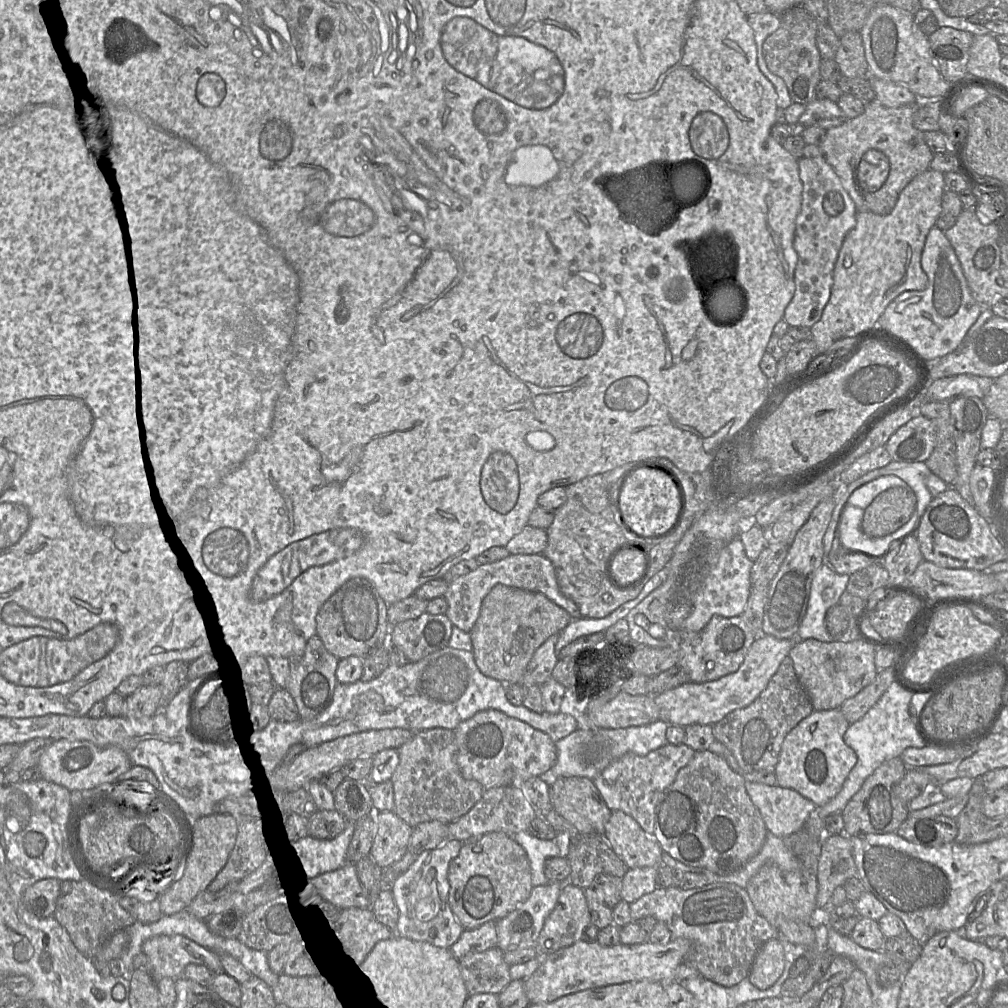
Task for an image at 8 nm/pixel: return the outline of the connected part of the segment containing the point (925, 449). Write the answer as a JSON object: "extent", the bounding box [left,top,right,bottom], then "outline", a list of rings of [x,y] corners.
{"extent":[885,414,935,463],"outline":[[[921,414],[897,429],[885,446],[892,460],[913,463],[926,462],[935,445],[935,425]]]}

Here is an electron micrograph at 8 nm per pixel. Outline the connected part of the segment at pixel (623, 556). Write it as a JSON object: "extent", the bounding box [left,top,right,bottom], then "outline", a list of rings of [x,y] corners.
{"extent":[610,549,645,586],"outline":[[[623,549],[612,556],[610,576],[616,585],[631,586],[644,576],[645,555],[637,549]]]}

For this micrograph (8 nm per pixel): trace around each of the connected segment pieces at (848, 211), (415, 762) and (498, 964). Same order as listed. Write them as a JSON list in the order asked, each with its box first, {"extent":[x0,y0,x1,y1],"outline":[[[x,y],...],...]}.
[{"extent":[783,157,856,327],"outline":[[[824,157],[797,158],[803,185],[801,210],[796,218],[793,246],[798,254],[795,292],[783,319],[795,327],[812,327],[830,298],[839,251],[847,233],[856,225],[856,206]]]},{"extent":[391,727,486,827],"outline":[[[443,727],[413,732],[401,745],[401,759],[391,780],[394,812],[411,827],[432,820],[449,824],[465,815],[486,790],[478,781],[463,777],[456,763],[454,732]]]},{"extent":[459,946,512,995],"outline":[[[497,946],[469,953],[459,960],[461,975],[469,995],[498,995],[512,980],[504,952]]]}]

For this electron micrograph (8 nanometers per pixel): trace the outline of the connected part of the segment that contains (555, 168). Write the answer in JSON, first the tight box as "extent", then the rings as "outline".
{"extent":[505,145,559,187],"outline":[[[527,145],[518,148],[505,172],[510,186],[541,187],[559,173],[559,163],[545,145]]]}

